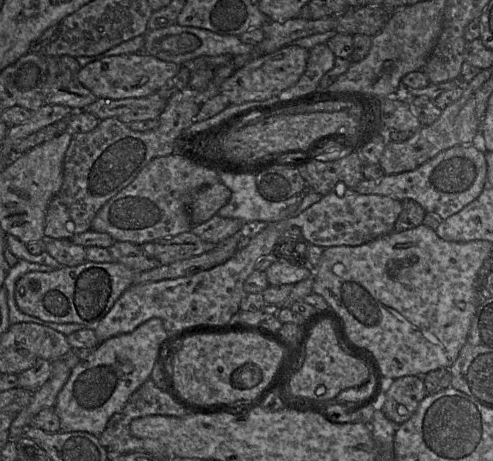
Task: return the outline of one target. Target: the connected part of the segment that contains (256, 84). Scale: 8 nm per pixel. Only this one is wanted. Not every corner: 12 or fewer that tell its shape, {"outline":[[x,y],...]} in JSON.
{"outline":[[294,44],[253,58],[222,83],[231,105],[278,97],[306,69]]}

